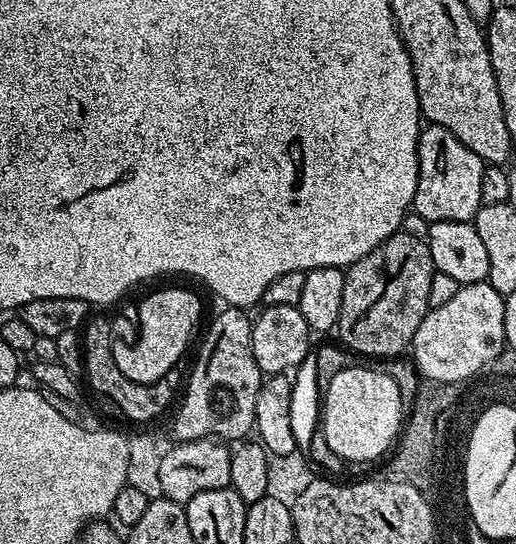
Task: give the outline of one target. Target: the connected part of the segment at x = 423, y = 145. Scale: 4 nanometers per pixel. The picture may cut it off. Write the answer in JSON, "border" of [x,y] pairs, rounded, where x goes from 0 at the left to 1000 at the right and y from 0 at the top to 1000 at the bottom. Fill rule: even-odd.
{"border":[[[828,226],[812,243],[812,324],[808,325],[808,347],[797,371],[804,395],[814,395],[831,412],[847,406],[893,406],[911,410],[928,388],[936,364],[932,362],[932,318],[940,301],[917,274],[893,267],[870,237],[862,237],[845,226]]]}

